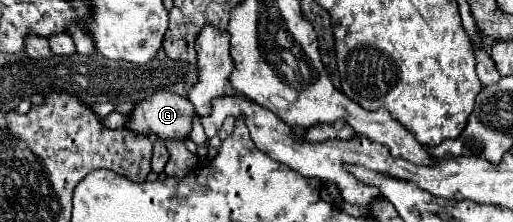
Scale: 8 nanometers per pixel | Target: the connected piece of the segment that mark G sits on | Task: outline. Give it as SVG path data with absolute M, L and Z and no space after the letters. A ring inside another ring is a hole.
M159 91L135 105L127 115L127 129L139 135L155 133L161 141L187 139L193 115L193 105L189 105L185 97Z

